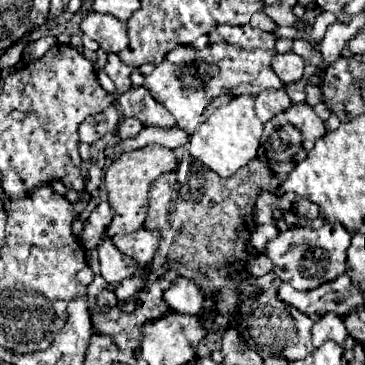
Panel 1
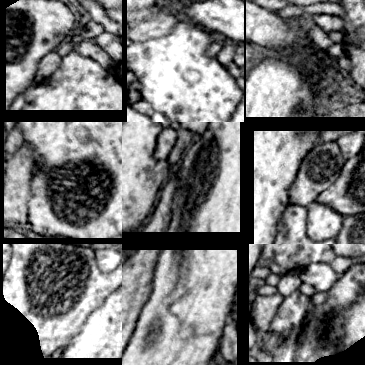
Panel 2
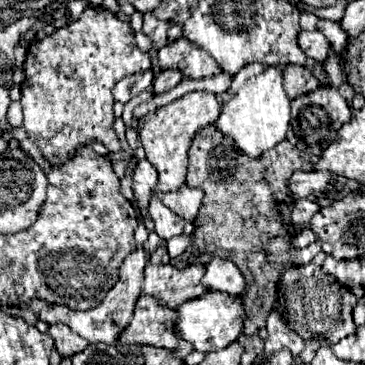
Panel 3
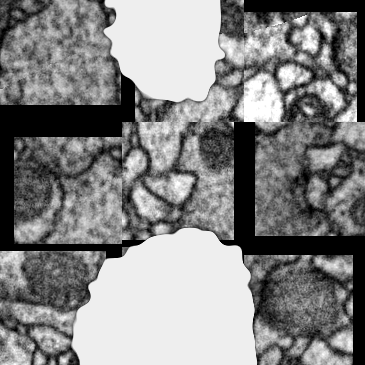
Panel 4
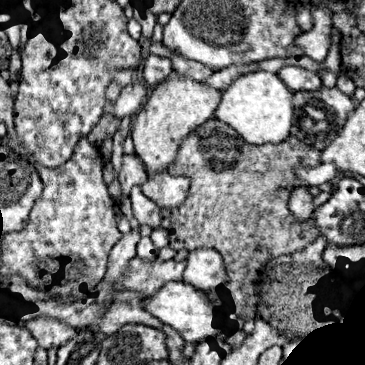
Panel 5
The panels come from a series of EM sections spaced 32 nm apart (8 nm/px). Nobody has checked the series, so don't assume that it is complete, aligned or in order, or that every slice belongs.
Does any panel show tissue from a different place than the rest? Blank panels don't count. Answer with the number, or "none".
2

